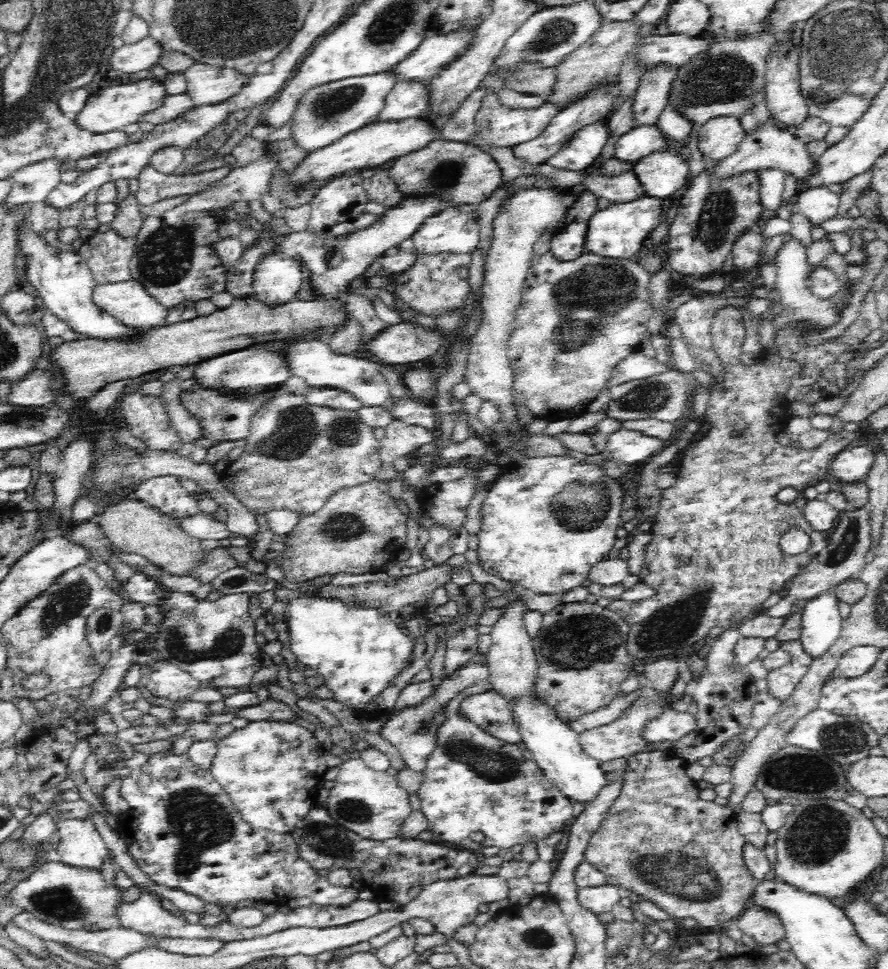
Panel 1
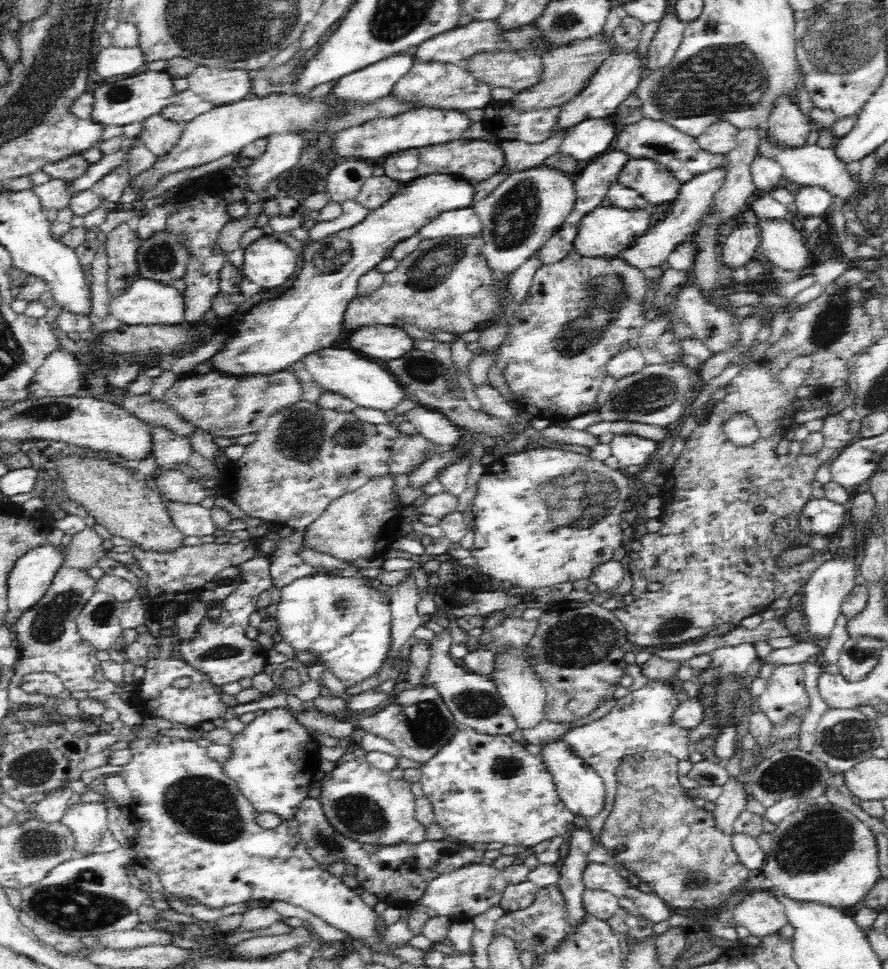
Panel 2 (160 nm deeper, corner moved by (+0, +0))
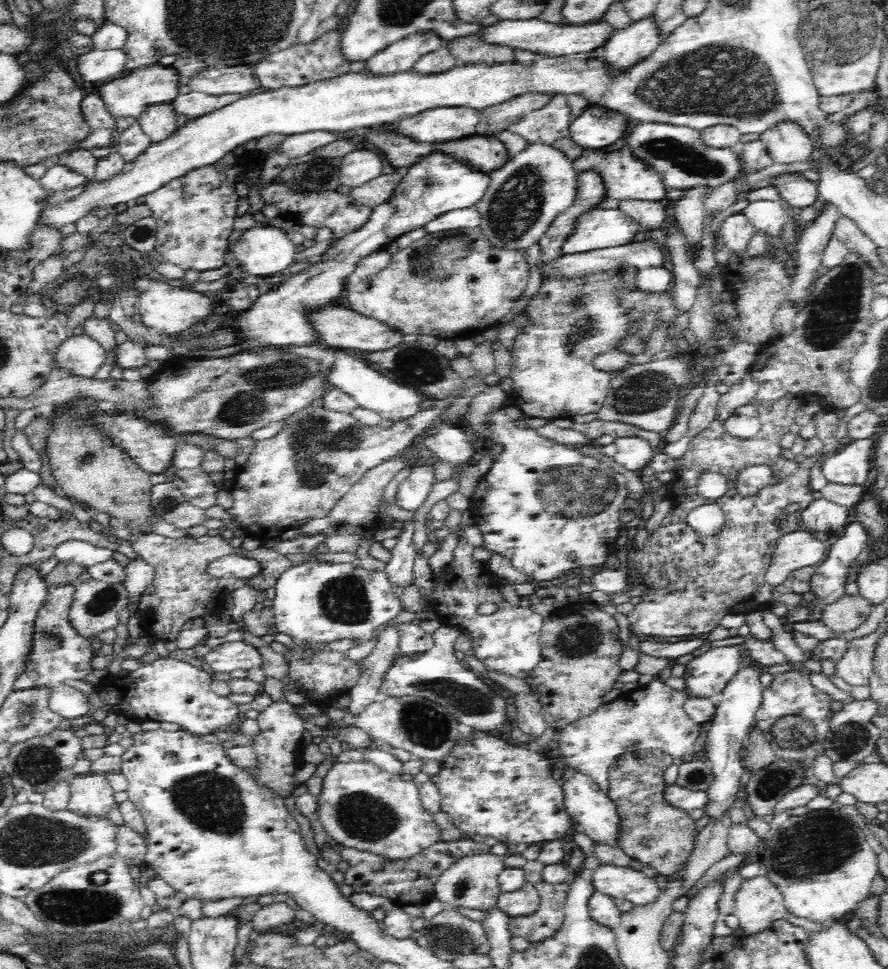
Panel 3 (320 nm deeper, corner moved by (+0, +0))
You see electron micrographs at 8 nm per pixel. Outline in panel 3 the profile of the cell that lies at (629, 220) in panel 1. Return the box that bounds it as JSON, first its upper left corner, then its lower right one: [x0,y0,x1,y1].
[564,208,643,254]

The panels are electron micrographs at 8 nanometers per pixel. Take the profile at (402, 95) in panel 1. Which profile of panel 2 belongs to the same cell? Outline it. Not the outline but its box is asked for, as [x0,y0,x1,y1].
[391,64,491,112]

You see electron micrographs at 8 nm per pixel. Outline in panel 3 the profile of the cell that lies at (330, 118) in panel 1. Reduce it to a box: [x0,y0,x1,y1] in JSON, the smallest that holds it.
[361,32,444,78]

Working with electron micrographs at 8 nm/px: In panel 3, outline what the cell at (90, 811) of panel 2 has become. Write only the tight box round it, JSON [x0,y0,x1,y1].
[68,776,114,819]

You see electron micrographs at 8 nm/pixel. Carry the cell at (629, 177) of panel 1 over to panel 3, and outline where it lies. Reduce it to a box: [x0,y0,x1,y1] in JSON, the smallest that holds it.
[618,199,666,234]

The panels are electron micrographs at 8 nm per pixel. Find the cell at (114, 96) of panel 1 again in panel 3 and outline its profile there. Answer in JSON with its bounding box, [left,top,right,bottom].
[95,63,183,120]

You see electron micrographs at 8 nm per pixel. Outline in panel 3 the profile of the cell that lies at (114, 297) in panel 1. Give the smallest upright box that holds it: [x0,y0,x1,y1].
[134,278,215,336]

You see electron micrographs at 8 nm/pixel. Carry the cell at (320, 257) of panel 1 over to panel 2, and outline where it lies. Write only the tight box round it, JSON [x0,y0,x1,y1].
[210,174,474,378]

